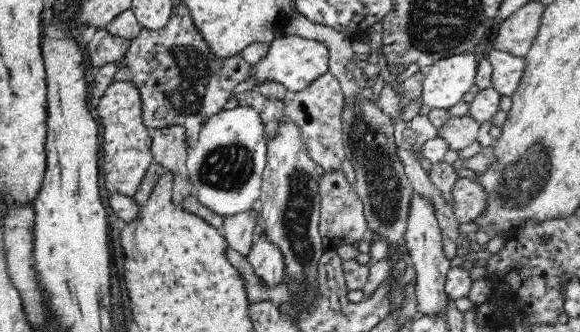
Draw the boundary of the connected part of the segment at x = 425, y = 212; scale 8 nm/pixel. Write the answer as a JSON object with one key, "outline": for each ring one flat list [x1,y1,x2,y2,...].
{"outline":[[413,192,411,206,409,206,409,218,407,218,407,230,404,234,406,248,408,248,409,260,416,272,415,296,417,298,418,316,427,314,446,314,448,308,448,296,444,286,448,270,451,268,449,259,443,253,442,230,440,229,432,202]]}

